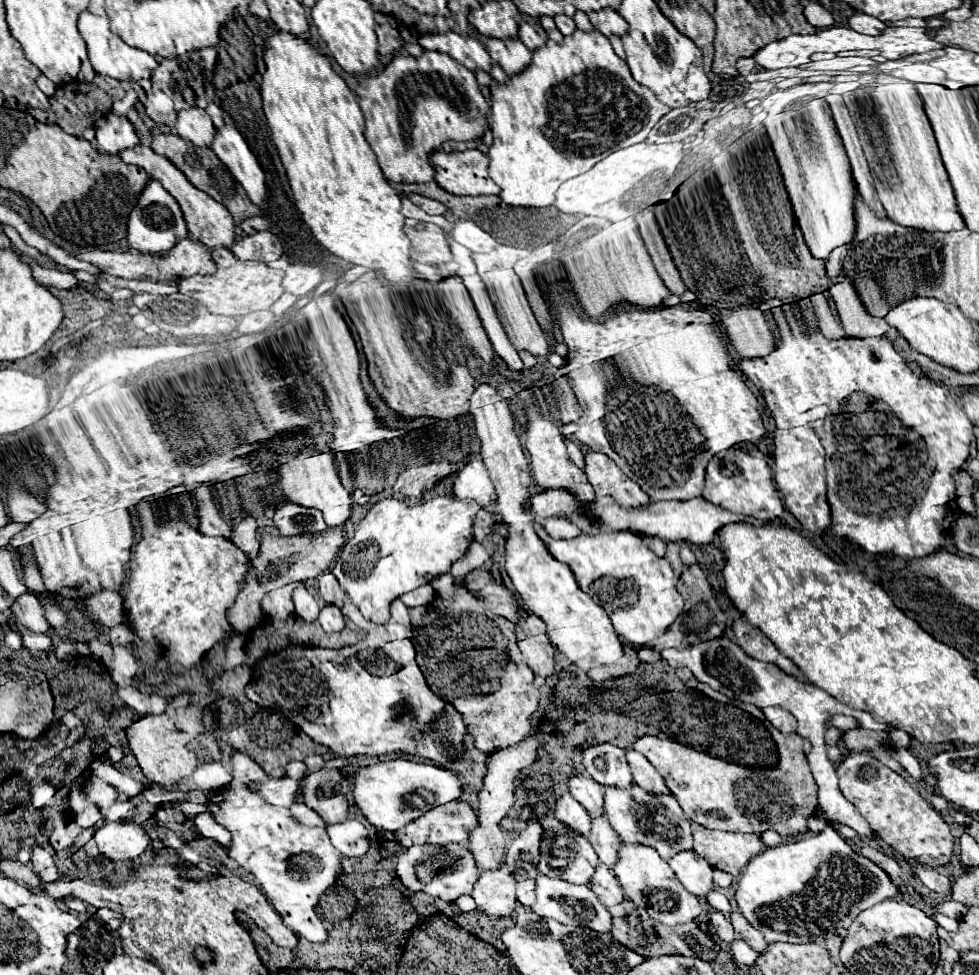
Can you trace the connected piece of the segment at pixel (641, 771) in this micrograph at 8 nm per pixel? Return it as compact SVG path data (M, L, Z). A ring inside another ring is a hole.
M627 749L627 761L633 773L633 779L639 787L643 787L645 791L653 793L653 795L669 795L669 787L665 785L663 777L659 775L659 771L635 749Z

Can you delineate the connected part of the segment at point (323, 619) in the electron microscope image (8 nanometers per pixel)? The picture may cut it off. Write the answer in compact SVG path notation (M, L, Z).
M325 605L319 613L319 623L327 633L335 633L335 631L343 631L345 627L345 619L339 607L335 605Z

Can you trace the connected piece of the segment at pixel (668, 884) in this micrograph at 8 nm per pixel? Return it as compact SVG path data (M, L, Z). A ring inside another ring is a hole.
M623 843L619 851L619 863L613 871L619 879L619 885L623 887L625 897L631 899L639 909L645 909L649 917L665 925L687 923L697 919L697 915L701 913L699 899L695 895L689 895L689 891L685 891L685 887L677 883L677 877L673 875L673 871L669 871L669 865L651 847L629 847Z

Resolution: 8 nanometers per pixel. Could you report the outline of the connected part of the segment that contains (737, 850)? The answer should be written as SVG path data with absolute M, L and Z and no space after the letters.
M697 827L693 837L693 851L701 855L711 867L727 871L731 875L739 875L739 871L749 863L749 859L763 851L759 835L753 833L727 833Z

